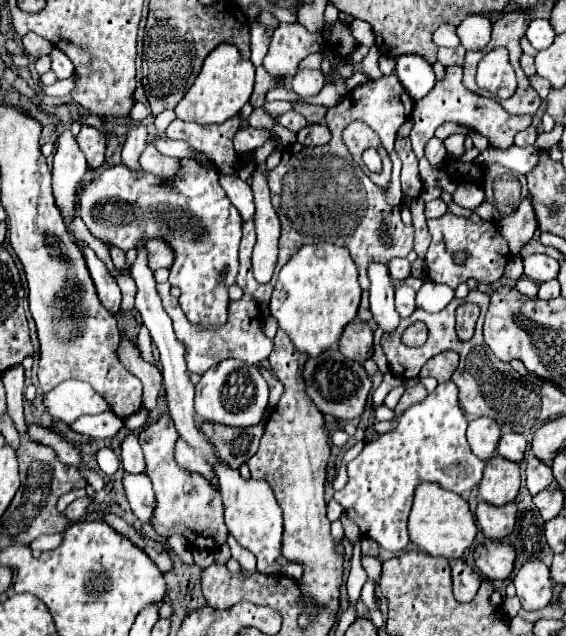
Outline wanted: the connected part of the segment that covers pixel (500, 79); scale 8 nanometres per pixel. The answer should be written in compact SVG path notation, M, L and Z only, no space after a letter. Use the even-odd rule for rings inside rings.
M505 47L489 51L481 61L476 72L476 83L500 98L509 98L517 88L517 78Z

